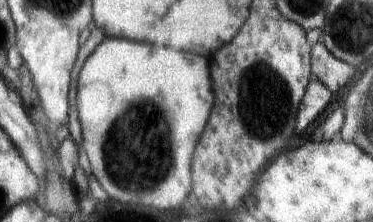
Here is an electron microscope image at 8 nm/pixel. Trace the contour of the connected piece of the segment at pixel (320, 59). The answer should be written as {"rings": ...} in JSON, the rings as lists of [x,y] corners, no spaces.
{"rings":[[[316,43],[310,50],[311,74],[315,75],[333,94],[353,82],[355,68],[335,58],[324,44]]]}

